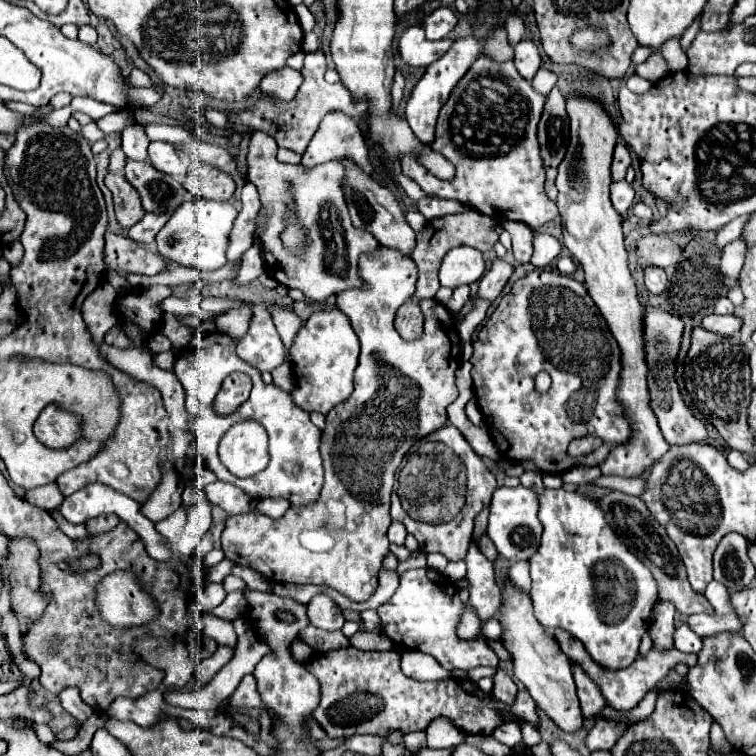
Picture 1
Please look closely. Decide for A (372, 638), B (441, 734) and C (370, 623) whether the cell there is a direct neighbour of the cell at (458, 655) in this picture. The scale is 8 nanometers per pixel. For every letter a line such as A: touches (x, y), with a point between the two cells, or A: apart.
A: touches (387, 636)
B: apart
C: touches (378, 618)

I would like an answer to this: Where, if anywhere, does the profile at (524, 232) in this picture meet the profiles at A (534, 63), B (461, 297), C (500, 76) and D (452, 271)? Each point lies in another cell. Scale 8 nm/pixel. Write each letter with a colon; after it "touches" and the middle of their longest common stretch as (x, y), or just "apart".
A: apart
B: apart
C: touches (518, 222)
D: apart

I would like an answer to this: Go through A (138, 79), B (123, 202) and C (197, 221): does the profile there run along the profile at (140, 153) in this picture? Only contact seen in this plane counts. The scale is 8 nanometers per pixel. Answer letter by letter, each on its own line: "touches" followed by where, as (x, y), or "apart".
A: apart
B: apart
C: apart

